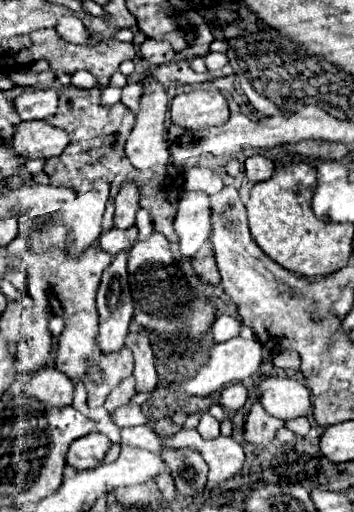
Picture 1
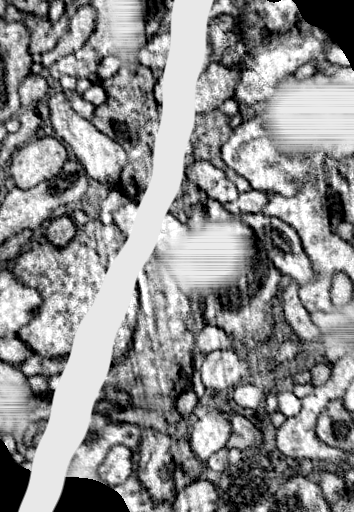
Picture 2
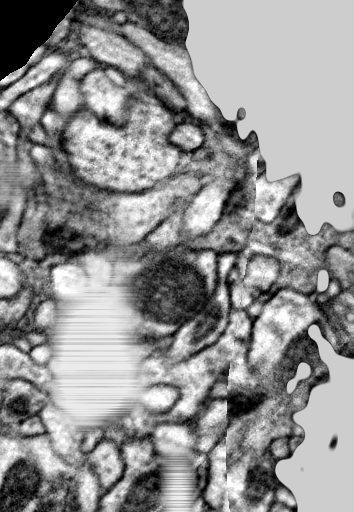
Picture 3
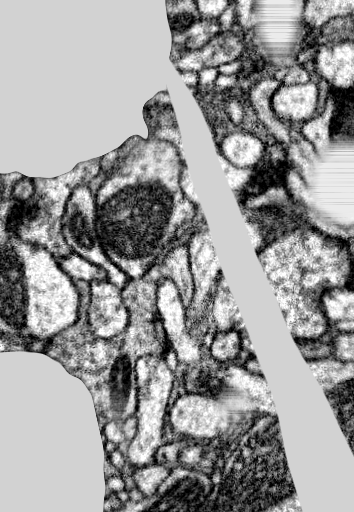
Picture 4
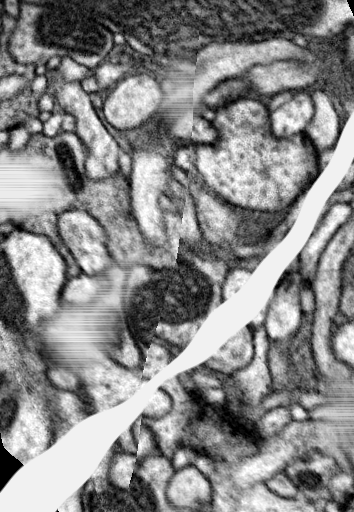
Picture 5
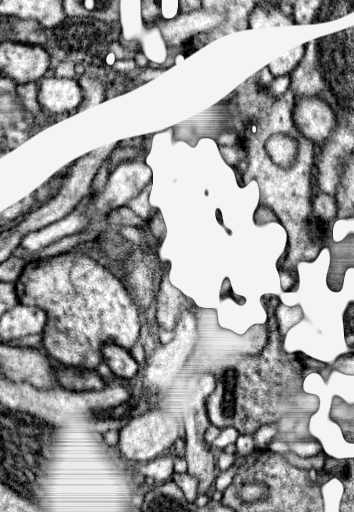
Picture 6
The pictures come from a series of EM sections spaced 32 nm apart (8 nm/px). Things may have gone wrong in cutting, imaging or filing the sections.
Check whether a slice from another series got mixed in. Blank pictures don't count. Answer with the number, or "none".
none

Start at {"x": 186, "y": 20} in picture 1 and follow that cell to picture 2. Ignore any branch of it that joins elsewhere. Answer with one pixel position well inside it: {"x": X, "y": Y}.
{"x": 5, "y": 60}

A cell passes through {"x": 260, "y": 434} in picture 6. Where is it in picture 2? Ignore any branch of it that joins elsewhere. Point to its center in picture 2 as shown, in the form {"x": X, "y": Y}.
{"x": 108, "y": 66}

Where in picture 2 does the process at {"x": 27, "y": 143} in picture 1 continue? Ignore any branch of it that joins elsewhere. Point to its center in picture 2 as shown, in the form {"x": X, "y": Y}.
{"x": 207, "y": 91}

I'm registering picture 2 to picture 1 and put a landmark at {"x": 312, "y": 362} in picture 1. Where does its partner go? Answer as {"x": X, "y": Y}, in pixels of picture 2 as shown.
{"x": 174, "y": 422}

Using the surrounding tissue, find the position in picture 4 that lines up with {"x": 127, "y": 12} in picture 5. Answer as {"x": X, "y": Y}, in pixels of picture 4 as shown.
{"x": 234, "y": 499}

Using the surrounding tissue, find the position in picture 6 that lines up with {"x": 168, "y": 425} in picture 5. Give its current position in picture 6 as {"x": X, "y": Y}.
{"x": 278, "y": 122}

